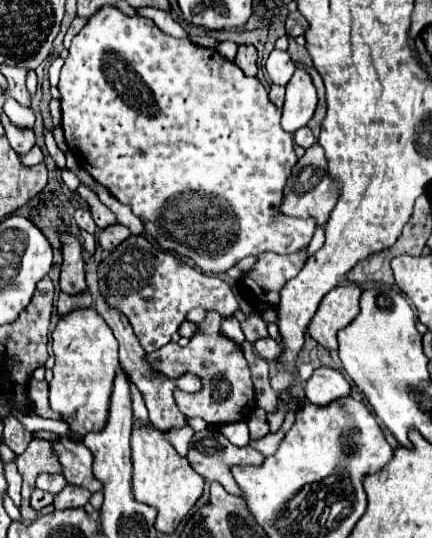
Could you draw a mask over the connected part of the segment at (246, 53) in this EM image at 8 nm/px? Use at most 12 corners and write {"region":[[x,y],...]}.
{"region":[[239,46],[235,64],[257,76],[255,46]]}

